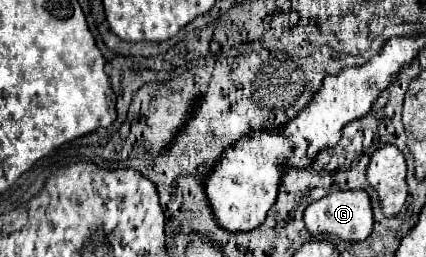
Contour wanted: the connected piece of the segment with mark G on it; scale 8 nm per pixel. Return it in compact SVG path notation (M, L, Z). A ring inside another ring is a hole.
M347 189L325 195L319 201L313 201L305 209L305 225L315 235L335 235L345 241L365 241L373 229L373 207L371 197L365 189Z

